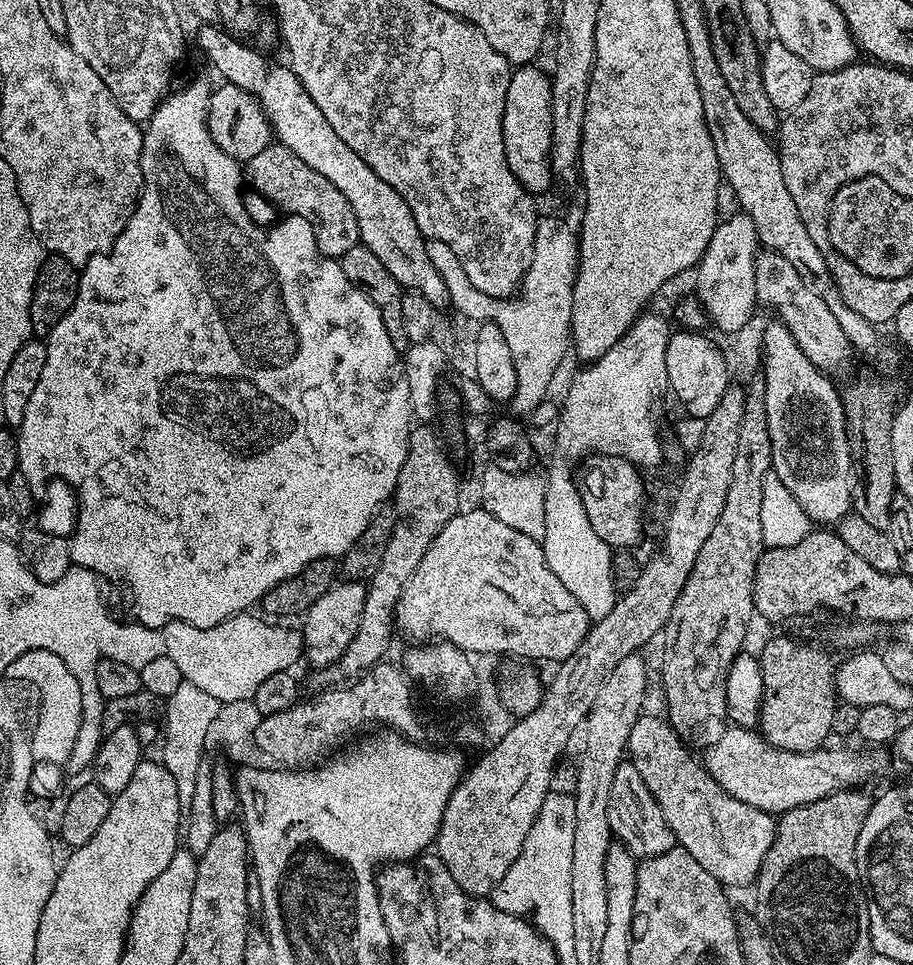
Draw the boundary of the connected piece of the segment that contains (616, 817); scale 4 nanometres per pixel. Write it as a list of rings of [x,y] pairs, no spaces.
[[[631,762],[621,763],[614,772],[613,786],[610,787],[609,826],[612,836],[640,860],[649,860],[677,847],[662,810],[654,802],[654,794],[650,794],[646,782],[642,782],[642,774],[638,774]]]

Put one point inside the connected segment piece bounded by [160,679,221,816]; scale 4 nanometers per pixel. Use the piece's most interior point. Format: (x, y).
(188, 711)

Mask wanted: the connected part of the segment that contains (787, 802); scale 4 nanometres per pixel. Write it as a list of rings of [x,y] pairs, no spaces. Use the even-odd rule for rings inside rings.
[[[726,728],[709,743],[713,744],[702,756],[702,763],[726,794],[763,812],[783,814],[803,804],[818,802],[843,788],[864,786],[875,772],[884,768],[883,762],[868,752],[839,752],[828,746],[814,752],[787,752],[773,748],[759,731]]]

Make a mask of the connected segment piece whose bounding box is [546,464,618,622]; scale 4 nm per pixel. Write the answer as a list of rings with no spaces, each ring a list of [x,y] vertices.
[[[556,464],[546,472],[548,485],[548,534],[546,537],[546,555],[550,570],[554,570],[558,582],[578,598],[578,606],[586,610],[589,621],[595,622],[606,618],[610,610],[614,610],[618,593],[612,581],[613,549],[608,547],[598,534],[594,534],[594,526],[590,526],[590,518],[580,508],[580,493],[574,472],[564,464]]]

